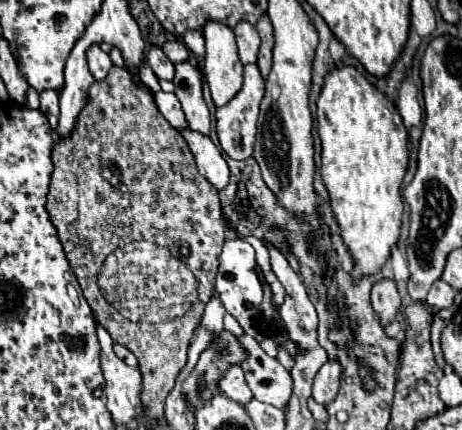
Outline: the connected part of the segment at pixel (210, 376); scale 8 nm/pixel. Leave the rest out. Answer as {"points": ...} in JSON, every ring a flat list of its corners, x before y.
{"points":[[225,329,221,333,217,333,217,335,213,335,209,345,201,351,197,365,193,367,193,371,183,381,183,387,181,387,181,395,183,395,183,401,187,403,189,411,195,413,195,409,201,409,203,405,207,405,207,401,211,401,211,397,219,395,221,393,219,381,223,379,223,373,233,365,241,365,245,359,247,359,247,351,243,349,243,345,239,345,237,335,233,335,233,333,225,331]]}

